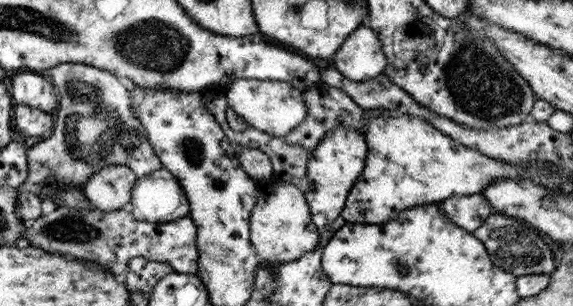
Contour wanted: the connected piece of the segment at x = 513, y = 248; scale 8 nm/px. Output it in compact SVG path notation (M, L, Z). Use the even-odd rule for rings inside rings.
M492 212L478 228L470 233L482 242L492 263L502 271L510 272L514 277L534 274L550 276L555 270L552 250L544 242L542 232L534 226L526 224L526 221L504 217L502 214Z

